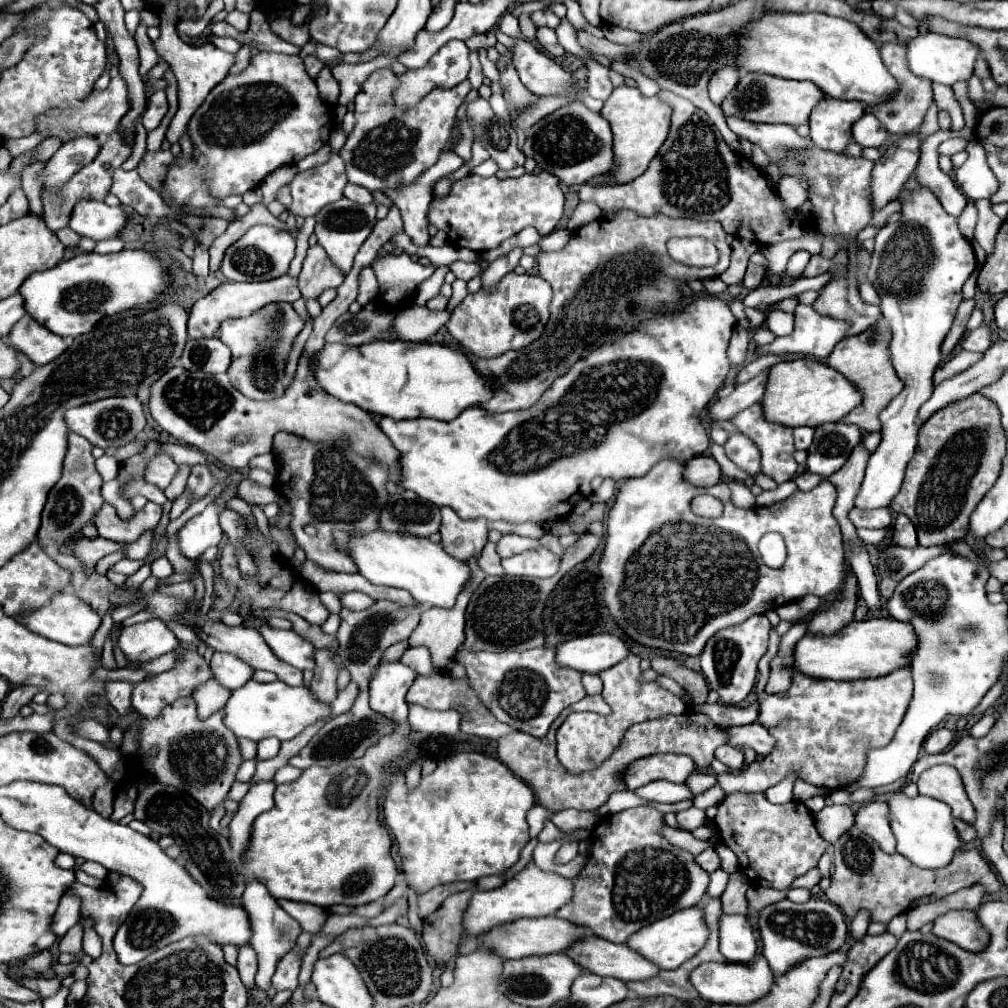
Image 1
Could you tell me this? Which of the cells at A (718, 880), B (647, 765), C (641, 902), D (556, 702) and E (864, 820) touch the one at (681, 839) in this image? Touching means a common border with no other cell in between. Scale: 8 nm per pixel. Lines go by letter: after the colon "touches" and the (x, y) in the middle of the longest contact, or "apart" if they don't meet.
A: apart
B: apart
C: touches (672, 843)
D: apart
E: apart

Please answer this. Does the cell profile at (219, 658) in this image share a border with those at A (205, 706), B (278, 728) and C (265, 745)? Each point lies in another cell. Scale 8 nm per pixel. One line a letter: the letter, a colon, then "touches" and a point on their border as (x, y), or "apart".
A: touches (220, 684)
B: touches (242, 686)
C: apart

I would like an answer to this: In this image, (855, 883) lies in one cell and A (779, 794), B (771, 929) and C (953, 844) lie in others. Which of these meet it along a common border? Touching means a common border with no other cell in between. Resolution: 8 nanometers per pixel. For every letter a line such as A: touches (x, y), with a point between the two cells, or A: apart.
A: apart
B: touches (837, 906)
C: touches (925, 867)

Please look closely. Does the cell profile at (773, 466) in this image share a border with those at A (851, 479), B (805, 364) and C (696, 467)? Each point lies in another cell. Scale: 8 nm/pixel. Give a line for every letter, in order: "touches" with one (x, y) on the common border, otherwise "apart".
A: apart
B: touches (773, 421)
C: apart

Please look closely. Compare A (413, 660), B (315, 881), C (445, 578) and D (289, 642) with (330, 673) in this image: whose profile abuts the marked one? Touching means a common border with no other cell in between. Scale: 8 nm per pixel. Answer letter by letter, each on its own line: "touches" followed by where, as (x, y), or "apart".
A: apart
B: apart
C: apart
D: touches (314, 659)

